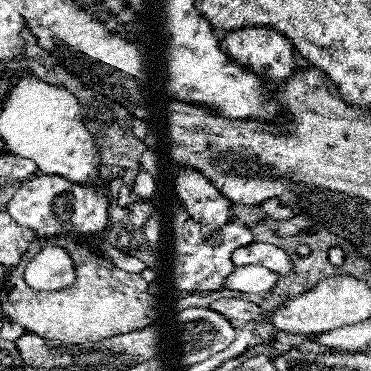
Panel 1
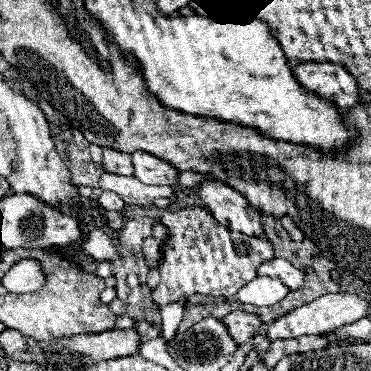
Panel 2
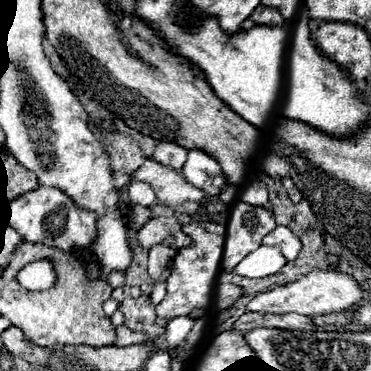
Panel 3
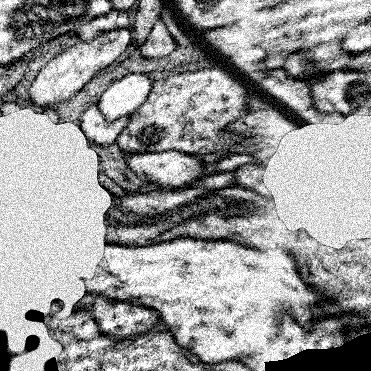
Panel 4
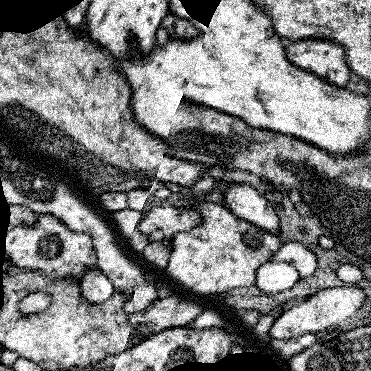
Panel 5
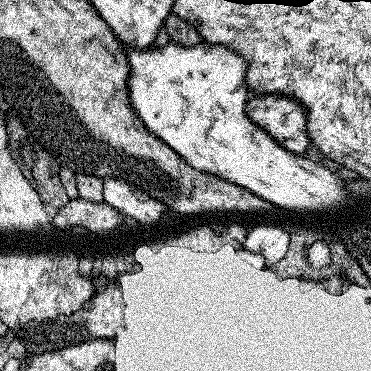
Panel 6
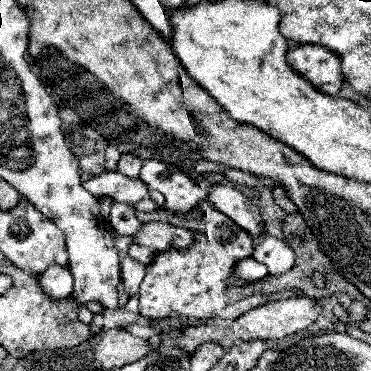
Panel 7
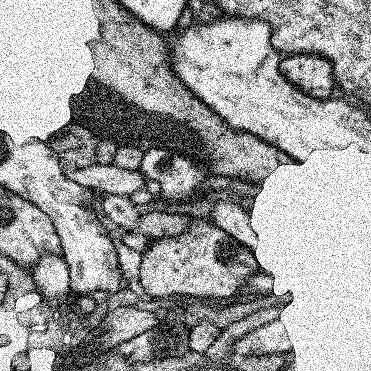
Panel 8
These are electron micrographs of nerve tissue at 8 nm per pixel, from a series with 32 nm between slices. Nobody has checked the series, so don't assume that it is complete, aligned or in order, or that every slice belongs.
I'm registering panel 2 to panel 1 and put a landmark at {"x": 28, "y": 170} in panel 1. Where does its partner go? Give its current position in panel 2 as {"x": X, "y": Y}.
{"x": 2, "y": 186}

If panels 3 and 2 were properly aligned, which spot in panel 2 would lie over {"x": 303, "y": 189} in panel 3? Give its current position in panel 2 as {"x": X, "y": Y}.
{"x": 304, "y": 229}

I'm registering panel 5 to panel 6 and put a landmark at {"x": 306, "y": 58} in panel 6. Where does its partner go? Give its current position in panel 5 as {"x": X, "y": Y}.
{"x": 330, "y": 10}

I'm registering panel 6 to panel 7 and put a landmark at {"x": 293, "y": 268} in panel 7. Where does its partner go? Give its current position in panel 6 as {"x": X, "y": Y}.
{"x": 290, "y": 249}

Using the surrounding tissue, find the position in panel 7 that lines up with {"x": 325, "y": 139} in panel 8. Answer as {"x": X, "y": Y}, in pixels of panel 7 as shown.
{"x": 334, "y": 137}

